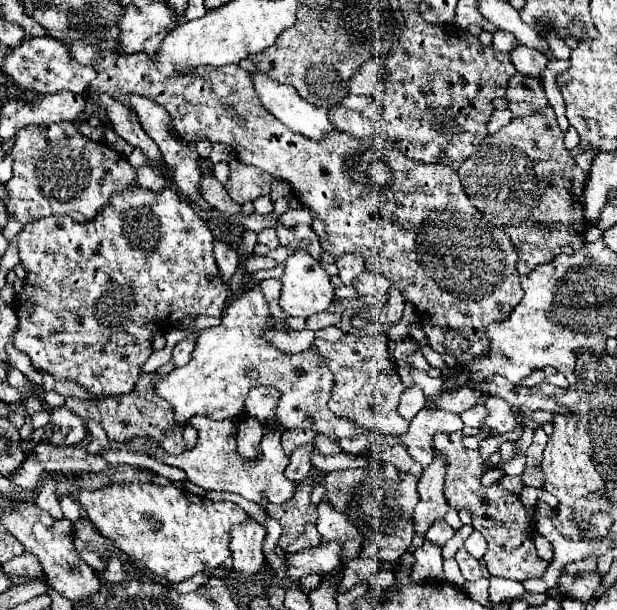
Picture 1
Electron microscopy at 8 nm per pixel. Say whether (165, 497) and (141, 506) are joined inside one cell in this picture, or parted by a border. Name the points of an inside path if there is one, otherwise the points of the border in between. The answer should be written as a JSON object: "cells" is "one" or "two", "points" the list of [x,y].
{"cells":"one","points":[[161,502]]}

